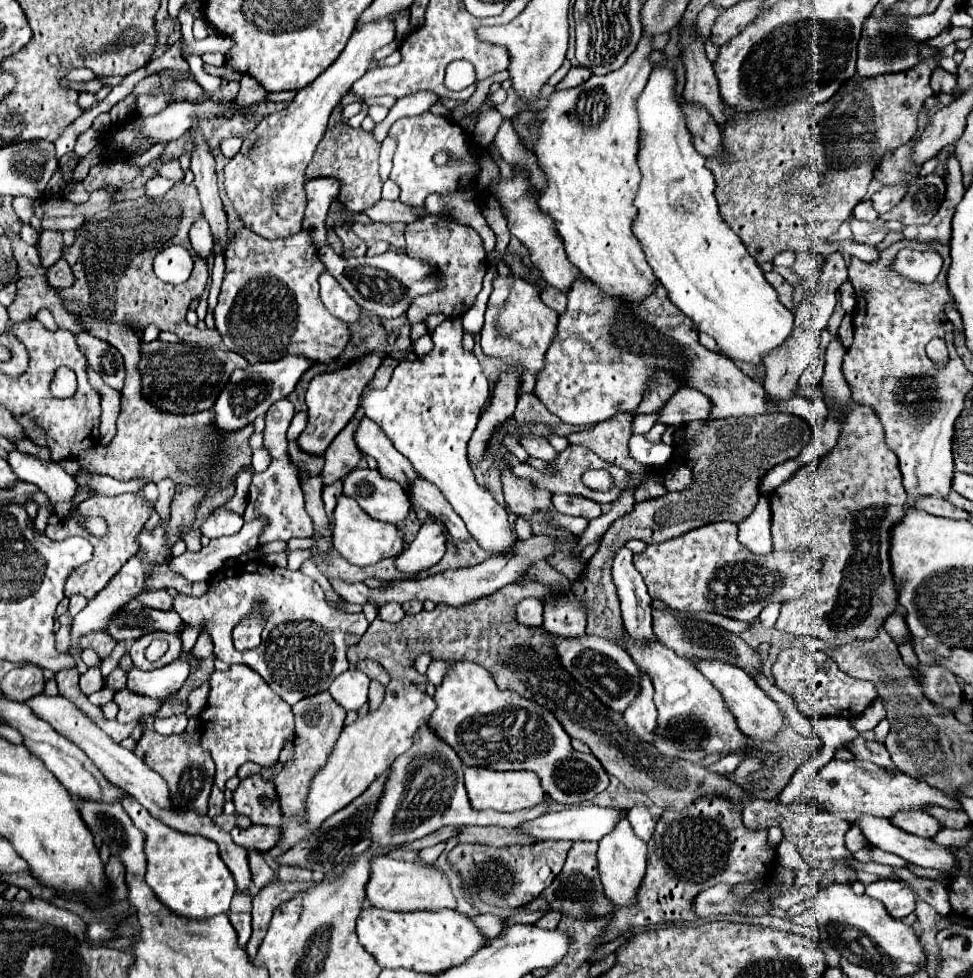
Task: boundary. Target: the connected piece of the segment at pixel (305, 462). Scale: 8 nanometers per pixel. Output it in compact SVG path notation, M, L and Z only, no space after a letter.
M293 441L293 443L289 443L287 451L289 451L291 461L297 465L299 477L303 475L303 471L305 471L307 475L315 475L315 477L321 473L323 457L315 457L315 455L307 455L307 453L303 453L303 451L297 447L297 443L295 443L295 441Z

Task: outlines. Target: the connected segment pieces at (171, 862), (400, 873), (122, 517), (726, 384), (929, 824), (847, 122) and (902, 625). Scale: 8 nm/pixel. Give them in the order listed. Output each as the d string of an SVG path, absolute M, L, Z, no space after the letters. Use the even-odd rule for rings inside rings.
M125 795L121 805L131 815L135 827L145 833L145 855L149 861L147 885L155 891L157 899L177 915L189 919L209 919L227 913L237 887L231 871L219 857L217 845L201 835L187 835L159 823L131 795Z
M389 855L373 859L371 879L367 883L367 899L373 907L385 911L439 911L457 907L449 879L443 871L439 871L435 865L427 865L421 861L397 861Z
M123 493L123 495L115 495L115 497L93 495L87 501L78 504L77 509L81 515L104 518L109 527L105 537L91 537L79 525L79 536L87 539L93 545L93 557L91 557L91 561L87 561L71 571L71 575L67 577L67 583L65 583L65 597L81 593L87 599L91 599L91 597L95 597L95 593L99 593L99 589L103 589L107 585L107 581L111 581L111 577L121 569L121 565L127 563L139 551L137 535L141 533L145 521L151 517L153 505L145 497L139 497L137 493Z
M583 277L573 285L567 299L567 311L559 319L557 337L545 357L547 365L537 375L535 385L539 401L563 423L595 425L617 413L633 411L641 403L655 369L667 369L685 377L689 387L699 389L711 399L711 419L791 413L807 419L815 435L821 435L829 411L823 401L811 403L797 395L789 401L771 401L761 383L743 375L731 359L705 349L697 341L699 331L695 331L695 323L671 303L661 285L641 305L629 305L603 297Z
M903 811L903 813L897 813L891 823L899 829L903 829L905 833L911 833L911 835L917 835L917 837L927 837L927 839L933 839L941 829L943 825L931 817L927 811Z
M937 49L935 59L925 59L919 65L915 65L913 69L903 71L903 73L891 73L891 75L879 75L879 77L859 77L859 75L855 75L855 77L851 77L851 81L847 81L847 85L843 85L843 89L839 89L839 93L835 93L835 97L831 97L831 101L825 101L823 105L815 105L813 115L811 115L811 111L801 111L801 105L793 107L793 113L791 113L791 107L783 107L783 109L779 109L775 113L773 111L763 111L763 113L751 113L751 115L735 115L733 123L727 125L727 129L723 129L723 145L727 145L727 155L729 155L727 159L729 161L711 161L711 159L707 159L707 169L713 173L715 183L717 183L715 197L717 197L717 203L719 203L721 217L741 237L741 241L747 247L749 255L757 263L771 261L781 251L793 251L793 253L809 251L813 247L815 239L827 239L827 225L841 225L851 215L853 207L865 197L867 187L873 181L873 171L875 171L875 165L879 165L879 157L883 157L883 153L889 153L891 149L897 149L899 145L905 145L907 141L911 141L915 137L917 113L923 107L923 101L933 95L933 89L929 85L929 77L935 71L935 67L939 67L939 57L941 57L941 49ZM811 163L815 163L815 167L819 171L823 171L823 175L825 175L825 183L821 185L821 195L803 195L803 193L791 191L787 187L787 181L785 181L787 173L791 173L795 167L803 167L803 165L811 165Z
M895 611L891 617L887 617L883 629L893 637L893 641L895 641L897 645L901 645L901 643L905 643L905 641L911 641L911 635L907 633L907 623L903 621L903 615L897 613L897 611Z

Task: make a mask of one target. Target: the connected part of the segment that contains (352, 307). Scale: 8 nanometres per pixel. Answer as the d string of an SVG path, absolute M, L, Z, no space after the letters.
M327 271L319 277L319 285L321 285L321 301L333 317L337 317L343 323L361 323L359 305Z

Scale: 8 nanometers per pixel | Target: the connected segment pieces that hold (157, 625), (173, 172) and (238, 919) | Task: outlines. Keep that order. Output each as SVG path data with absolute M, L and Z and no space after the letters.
M137 599L129 601L115 613L111 619L111 625L105 629L115 641L121 639L139 639L141 635L153 633L153 631L177 631L181 633L185 629L183 619L175 611L159 611L149 609L141 605Z
M177 160L162 163L158 168L158 173L163 175L163 177L171 177L177 183L181 183L183 177L185 177L185 173L183 173L183 169L181 169Z
M229 913L229 921L239 935L239 945L245 947L251 937L251 913Z

